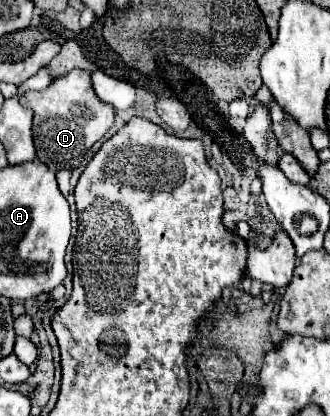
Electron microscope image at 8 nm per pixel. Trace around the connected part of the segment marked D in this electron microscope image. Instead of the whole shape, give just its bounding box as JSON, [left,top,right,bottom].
[20,70,114,172]

